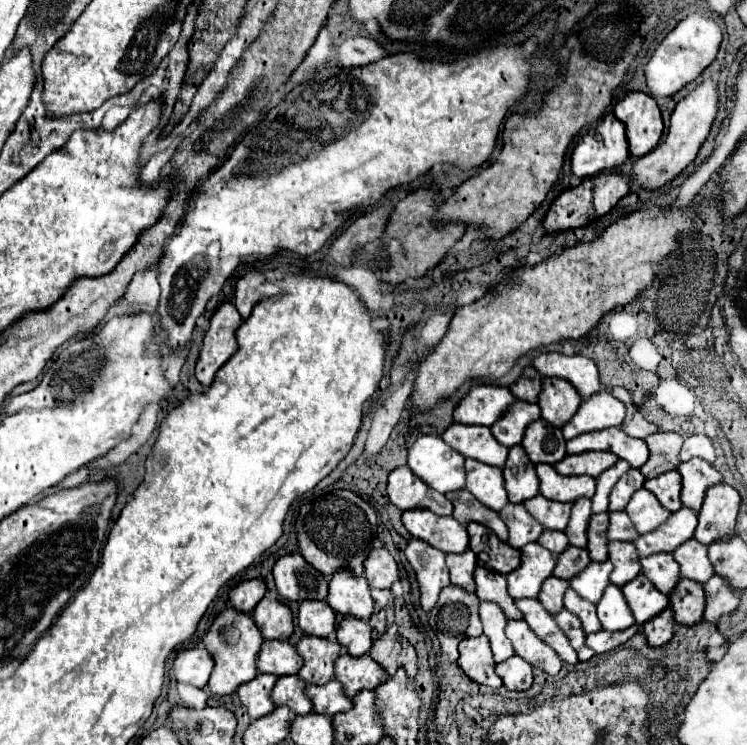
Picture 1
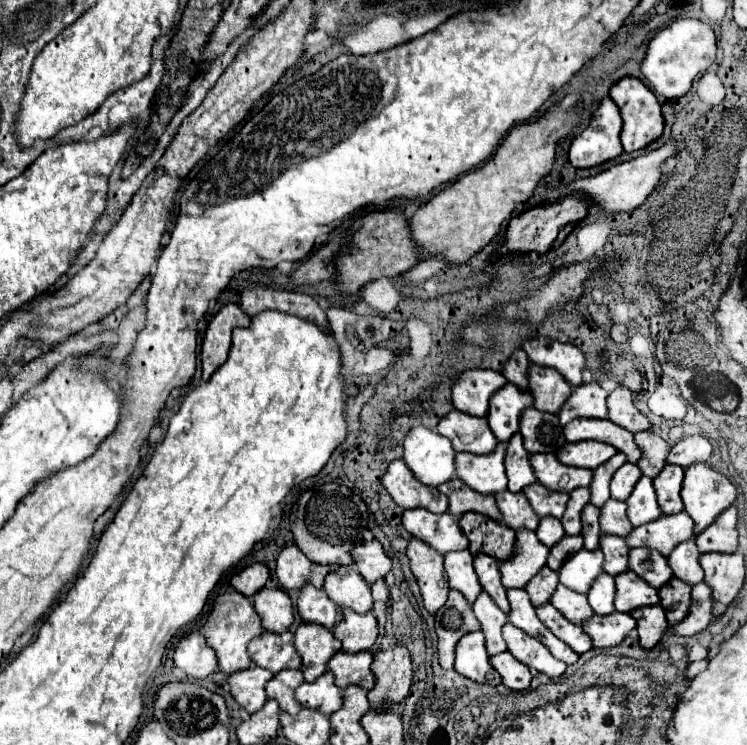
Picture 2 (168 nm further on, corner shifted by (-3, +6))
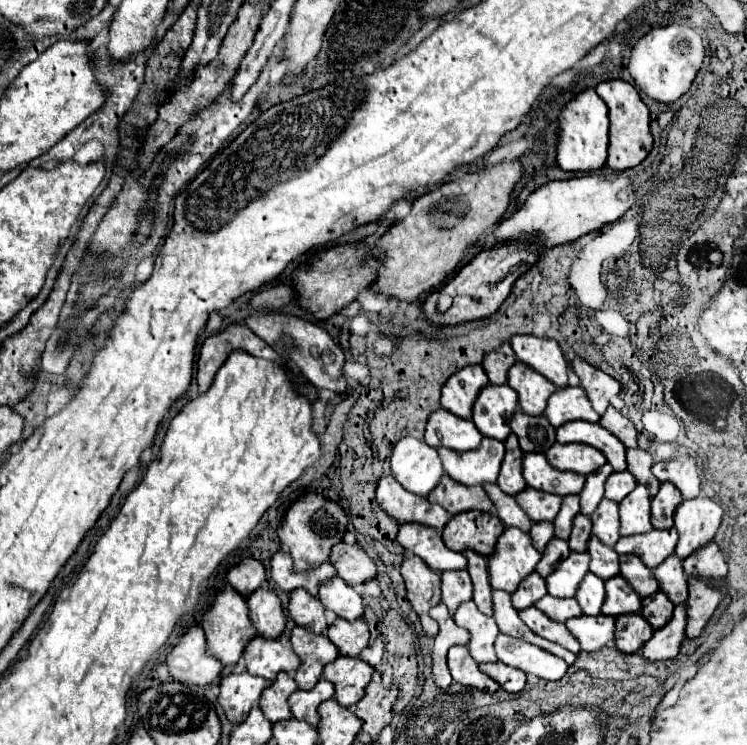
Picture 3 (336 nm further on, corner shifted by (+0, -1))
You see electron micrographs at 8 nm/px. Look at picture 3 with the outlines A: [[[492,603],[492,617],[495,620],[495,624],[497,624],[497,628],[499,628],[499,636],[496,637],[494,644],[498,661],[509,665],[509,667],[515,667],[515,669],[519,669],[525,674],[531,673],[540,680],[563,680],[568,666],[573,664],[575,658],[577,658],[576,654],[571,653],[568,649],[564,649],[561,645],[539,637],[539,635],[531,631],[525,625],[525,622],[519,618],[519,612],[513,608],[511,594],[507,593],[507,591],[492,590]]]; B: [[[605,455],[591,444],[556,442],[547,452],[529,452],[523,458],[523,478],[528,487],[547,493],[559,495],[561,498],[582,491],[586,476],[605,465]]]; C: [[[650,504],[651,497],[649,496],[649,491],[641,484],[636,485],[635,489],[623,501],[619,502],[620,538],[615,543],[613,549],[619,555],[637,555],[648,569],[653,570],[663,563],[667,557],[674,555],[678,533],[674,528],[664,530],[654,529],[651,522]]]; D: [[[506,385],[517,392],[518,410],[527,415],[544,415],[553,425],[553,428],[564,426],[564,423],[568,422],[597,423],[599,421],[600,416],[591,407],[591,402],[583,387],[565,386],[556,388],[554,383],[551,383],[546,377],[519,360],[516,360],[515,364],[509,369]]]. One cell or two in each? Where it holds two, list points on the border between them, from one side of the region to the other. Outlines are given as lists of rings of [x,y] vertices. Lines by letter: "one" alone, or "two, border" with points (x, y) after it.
A: two, border (499, 632), (536, 644), (555, 654), (568, 665)
B: two, border (545, 454), (545, 458), (559, 470), (568, 470), (585, 476)
C: two, border (654, 529), (637, 533), (620, 536)
D: two, border (556, 388), (546, 401), (544, 414)

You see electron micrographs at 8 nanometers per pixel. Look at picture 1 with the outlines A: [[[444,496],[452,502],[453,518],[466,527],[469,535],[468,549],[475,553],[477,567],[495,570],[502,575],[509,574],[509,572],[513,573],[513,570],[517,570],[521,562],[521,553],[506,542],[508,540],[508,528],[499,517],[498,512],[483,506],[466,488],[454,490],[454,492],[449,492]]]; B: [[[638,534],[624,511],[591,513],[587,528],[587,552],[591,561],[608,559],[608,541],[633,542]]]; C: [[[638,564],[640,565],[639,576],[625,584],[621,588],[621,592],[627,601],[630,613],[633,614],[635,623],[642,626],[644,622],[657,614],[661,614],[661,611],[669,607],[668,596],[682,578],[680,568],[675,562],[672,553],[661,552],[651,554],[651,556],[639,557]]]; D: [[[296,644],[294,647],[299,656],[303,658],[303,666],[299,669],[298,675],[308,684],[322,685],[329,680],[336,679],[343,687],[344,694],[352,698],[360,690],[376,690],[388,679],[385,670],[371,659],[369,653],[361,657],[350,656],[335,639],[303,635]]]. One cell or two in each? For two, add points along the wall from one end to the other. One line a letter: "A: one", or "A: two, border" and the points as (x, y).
A: two, border (465, 526), (471, 521), (483, 523), (502, 541), (505, 541)
B: two, border (608, 513), (608, 524), (605, 528), (608, 540)
C: two, border (639, 573), (644, 575), (667, 597)
D: two, border (344, 651), (333, 662), (334, 678)

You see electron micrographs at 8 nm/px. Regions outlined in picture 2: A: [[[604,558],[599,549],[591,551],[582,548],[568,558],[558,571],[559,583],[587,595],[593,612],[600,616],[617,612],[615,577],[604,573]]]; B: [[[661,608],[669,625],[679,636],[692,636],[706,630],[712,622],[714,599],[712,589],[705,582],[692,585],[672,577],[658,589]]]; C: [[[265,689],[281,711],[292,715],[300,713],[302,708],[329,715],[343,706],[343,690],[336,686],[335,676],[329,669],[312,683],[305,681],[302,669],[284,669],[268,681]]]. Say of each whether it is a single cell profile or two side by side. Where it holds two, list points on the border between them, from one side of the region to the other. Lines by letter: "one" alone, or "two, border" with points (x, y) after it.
A: two, border (603, 573), (593, 581), (587, 591), (587, 595)
B: two, border (693, 587), (691, 589), (691, 604), (687, 615), (674, 626)
C: two, border (305, 681), (293, 692), (293, 695), (303, 707)

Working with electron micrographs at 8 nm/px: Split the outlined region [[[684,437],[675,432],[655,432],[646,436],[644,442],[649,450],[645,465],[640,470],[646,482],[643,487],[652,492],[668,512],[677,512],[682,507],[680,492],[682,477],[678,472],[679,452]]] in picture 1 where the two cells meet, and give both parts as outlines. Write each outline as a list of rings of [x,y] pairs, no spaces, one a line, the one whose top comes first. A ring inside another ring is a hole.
[[[655,432],[646,436],[644,442],[649,450],[645,465],[640,466],[641,474],[645,479],[657,478],[680,465],[679,452],[683,447],[684,437],[675,432]]]
[[[678,469],[670,470],[657,478],[646,479],[643,487],[652,492],[668,512],[677,512],[682,507],[680,499],[682,477]]]

